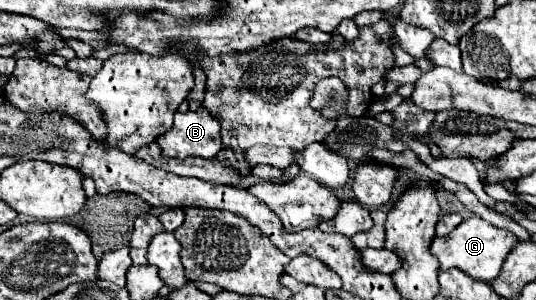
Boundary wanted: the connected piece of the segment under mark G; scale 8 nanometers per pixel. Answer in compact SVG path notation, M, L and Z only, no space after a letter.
M472 216L472 218L466 218L454 232L450 232L446 236L436 236L430 250L440 260L440 270L460 268L462 272L470 274L472 278L490 282L500 274L506 256L512 252L512 248L516 244L518 244L518 238L512 232L496 228L490 222L486 222L478 216Z

